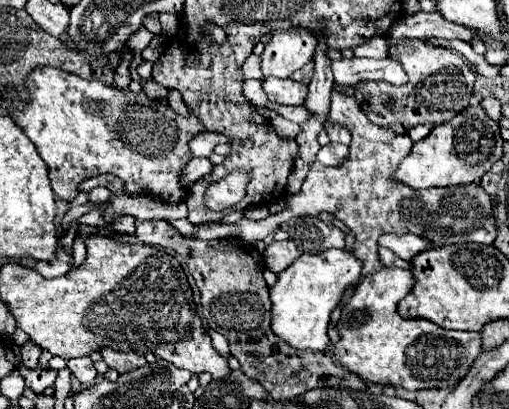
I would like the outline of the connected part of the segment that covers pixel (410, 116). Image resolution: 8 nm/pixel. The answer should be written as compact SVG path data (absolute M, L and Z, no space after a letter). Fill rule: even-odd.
M397 41L389 45L387 57L399 61L409 77L401 87L393 87L387 81L359 81L355 85L355 99L371 123L379 127L393 127L397 133L407 133L421 123L445 123L457 113L465 111L471 103L475 71L453 49L433 47L429 41ZM387 103L391 103L393 115L387 115Z

